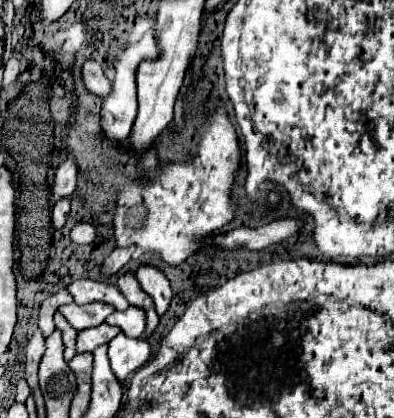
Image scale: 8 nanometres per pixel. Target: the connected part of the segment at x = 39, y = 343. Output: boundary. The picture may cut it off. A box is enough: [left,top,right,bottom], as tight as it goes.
[25,330,45,402]

